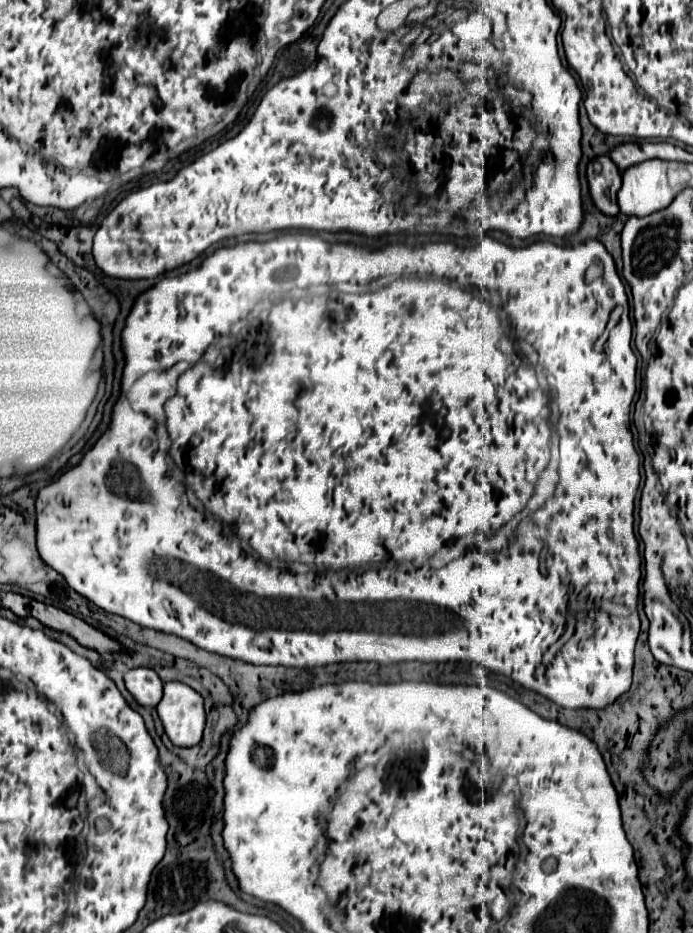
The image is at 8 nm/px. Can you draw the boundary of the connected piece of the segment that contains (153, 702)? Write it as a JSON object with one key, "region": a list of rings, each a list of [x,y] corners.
{"region":[[[134,667],[124,675],[124,683],[128,693],[142,705],[142,707],[156,707],[162,697],[162,679],[156,675],[154,669],[148,667]]]}

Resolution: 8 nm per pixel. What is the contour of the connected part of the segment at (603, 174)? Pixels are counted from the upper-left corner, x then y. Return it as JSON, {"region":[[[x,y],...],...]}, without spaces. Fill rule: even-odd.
{"region":[[[602,155],[598,157],[600,169],[594,169],[590,163],[588,167],[588,185],[590,185],[590,195],[594,199],[594,205],[610,217],[616,217],[620,213],[616,193],[622,187],[622,173],[616,167],[616,163],[608,157]]]}

